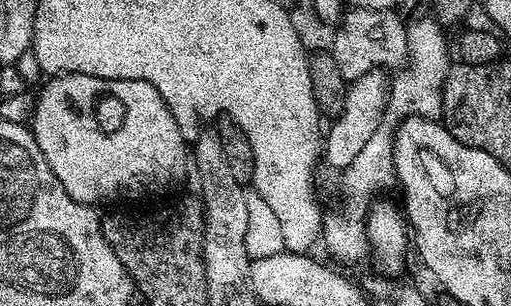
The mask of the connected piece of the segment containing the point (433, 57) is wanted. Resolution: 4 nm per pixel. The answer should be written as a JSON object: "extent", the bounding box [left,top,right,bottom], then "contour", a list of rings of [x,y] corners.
{"extent":[323,18,451,263],"contour":[[[421,18],[413,23],[410,21],[407,26],[407,48],[409,54],[407,65],[400,71],[401,82],[392,83],[385,111],[372,137],[360,149],[355,160],[340,171],[341,202],[335,203],[333,211],[324,215],[323,246],[329,249],[334,263],[349,262],[359,257],[365,249],[363,225],[367,220],[367,205],[364,198],[379,189],[388,178],[394,177],[393,145],[402,123],[408,118],[441,118],[441,87],[445,85],[445,76],[451,66],[449,42],[445,39],[444,28],[433,18]]]}

